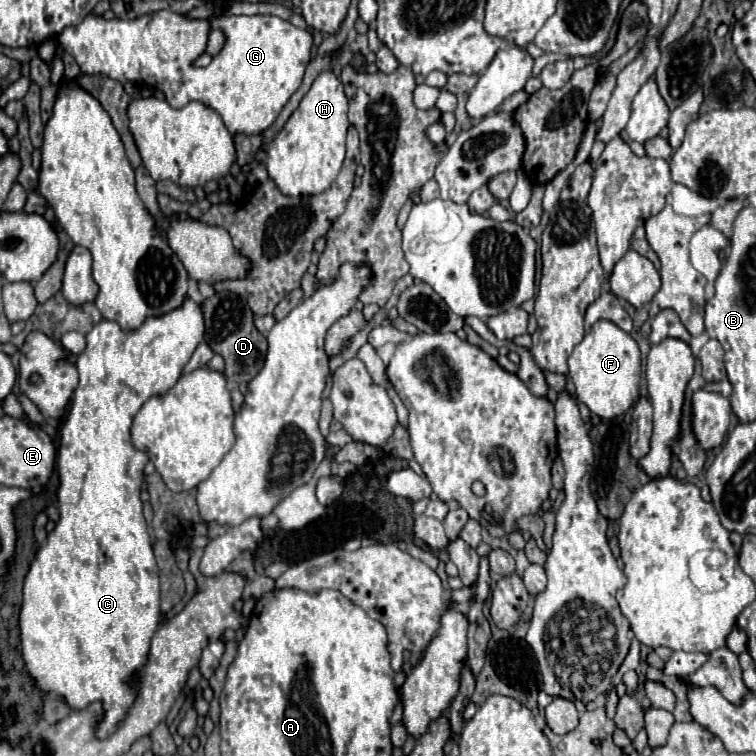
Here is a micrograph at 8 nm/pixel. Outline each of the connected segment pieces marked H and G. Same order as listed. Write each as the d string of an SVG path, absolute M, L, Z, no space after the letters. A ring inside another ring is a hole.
M322 71L266 149L268 175L284 195L316 195L334 183L346 153L346 131L350 127L346 113L348 99L342 83L332 71Z
M156 11L136 19L104 19L100 15L88 15L82 23L64 29L64 33L58 37L58 43L62 51L68 51L76 59L82 73L102 73L120 83L140 81L148 85L150 81L150 85L166 95L166 101L172 107L180 109L190 101L200 101L222 117L226 129L232 135L256 135L274 123L286 101L300 87L310 61L312 35L306 29L298 29L290 21L284 21L276 15L224 15L218 19L196 21L172 11ZM210 29L222 29L226 33L226 45L208 67L194 67L192 61L204 53Z

